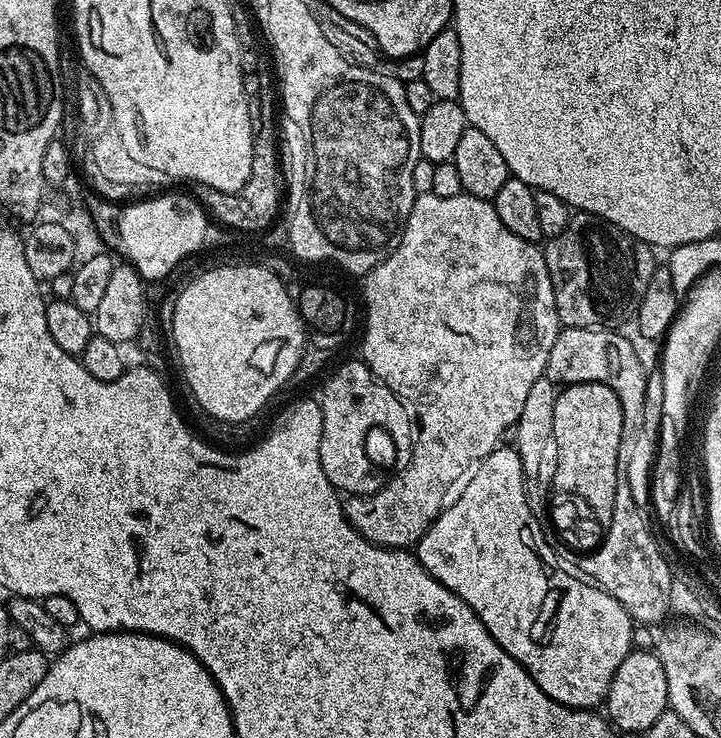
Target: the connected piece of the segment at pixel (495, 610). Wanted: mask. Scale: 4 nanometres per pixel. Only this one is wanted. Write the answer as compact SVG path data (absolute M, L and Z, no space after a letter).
M497 446L480 463L478 470L474 474L474 478L470 478L466 490L462 490L458 502L454 502L454 506L450 506L429 526L420 543L415 545L414 555L420 561L420 565L435 580L442 582L442 586L446 586L446 590L458 594L458 598L462 598L462 602L466 602L466 606L470 606L470 610L474 610L474 614L478 614L478 618L486 626L486 630L490 630L490 634L498 642L498 646L502 646L502 650L506 650L506 654L510 654L510 658L514 658L525 668L530 674L530 678L534 678L536 685L546 695L554 698L559 704L564 704L567 708L586 708L592 710L605 703L608 691L610 690L610 682L614 678L618 666L622 666L622 662L628 656L628 653L633 651L632 628L634 629L634 621L632 615L622 606L622 602L618 602L609 592L604 591L602 588L597 588L595 584L581 578L579 575L576 575L577 577L571 576L560 565L560 560L556 557L555 550L544 541L544 536L546 537L545 529L542 527L541 521L534 518L534 514L530 510L528 499L526 498L522 458L516 453L515 447Z

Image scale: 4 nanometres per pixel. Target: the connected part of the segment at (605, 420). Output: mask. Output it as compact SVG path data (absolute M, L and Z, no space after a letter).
M598 382L561 387L554 402L554 442L558 442L556 468L560 471L560 484L564 484L564 490L583 492L585 501L592 510L592 520L610 520L614 506L614 490L618 486L618 466L622 463L622 402L618 402L618 394L610 390L610 386Z

